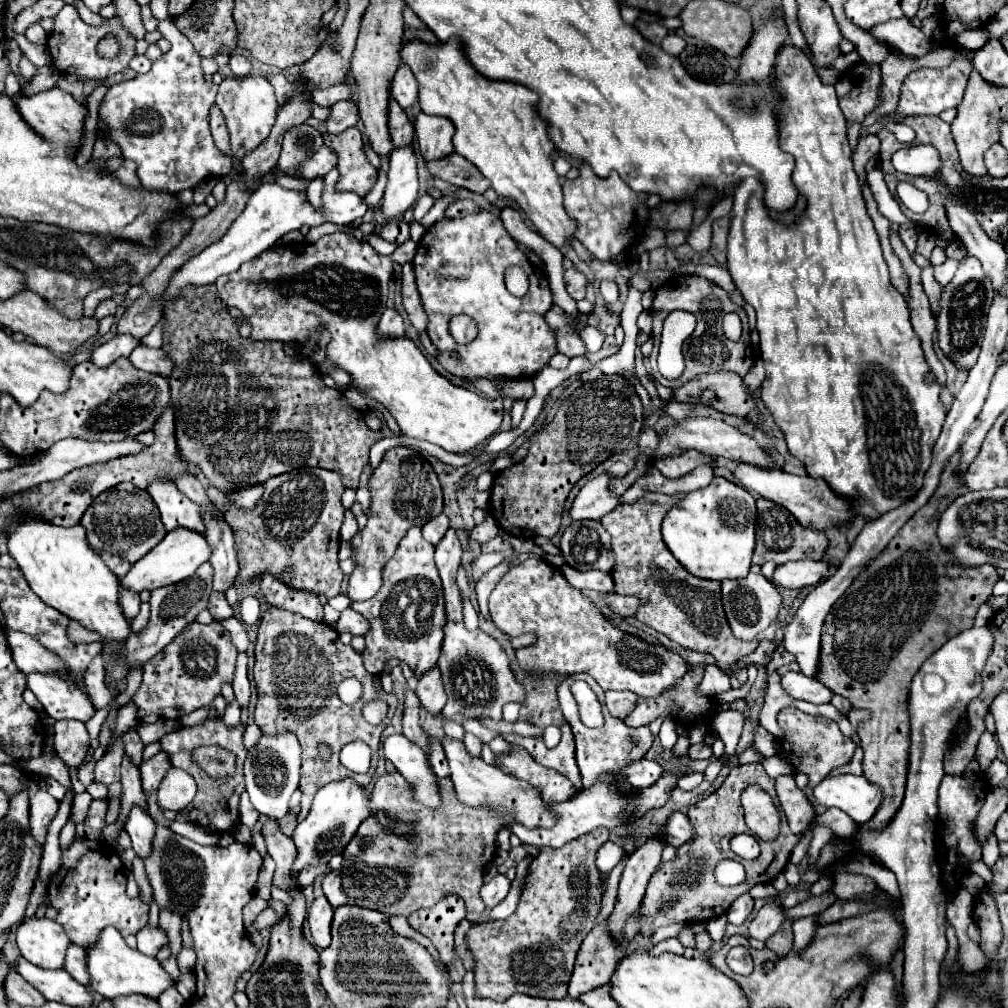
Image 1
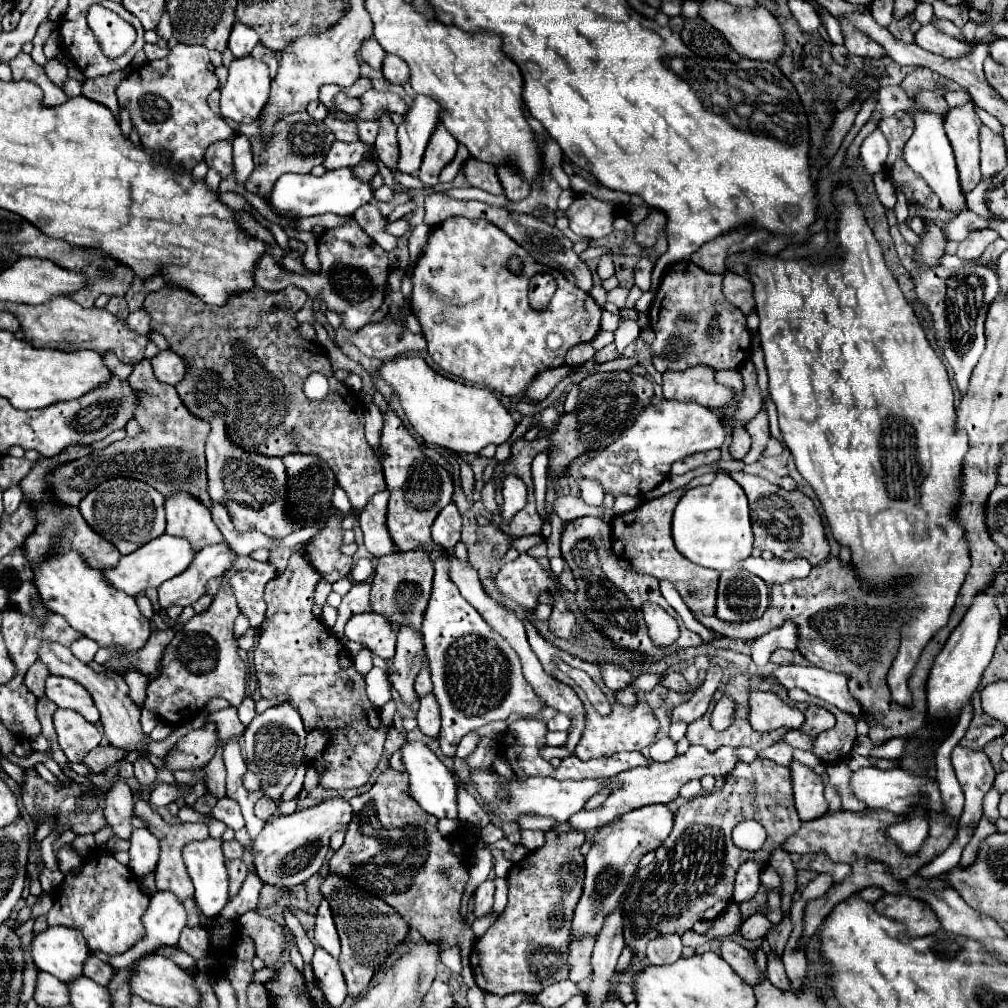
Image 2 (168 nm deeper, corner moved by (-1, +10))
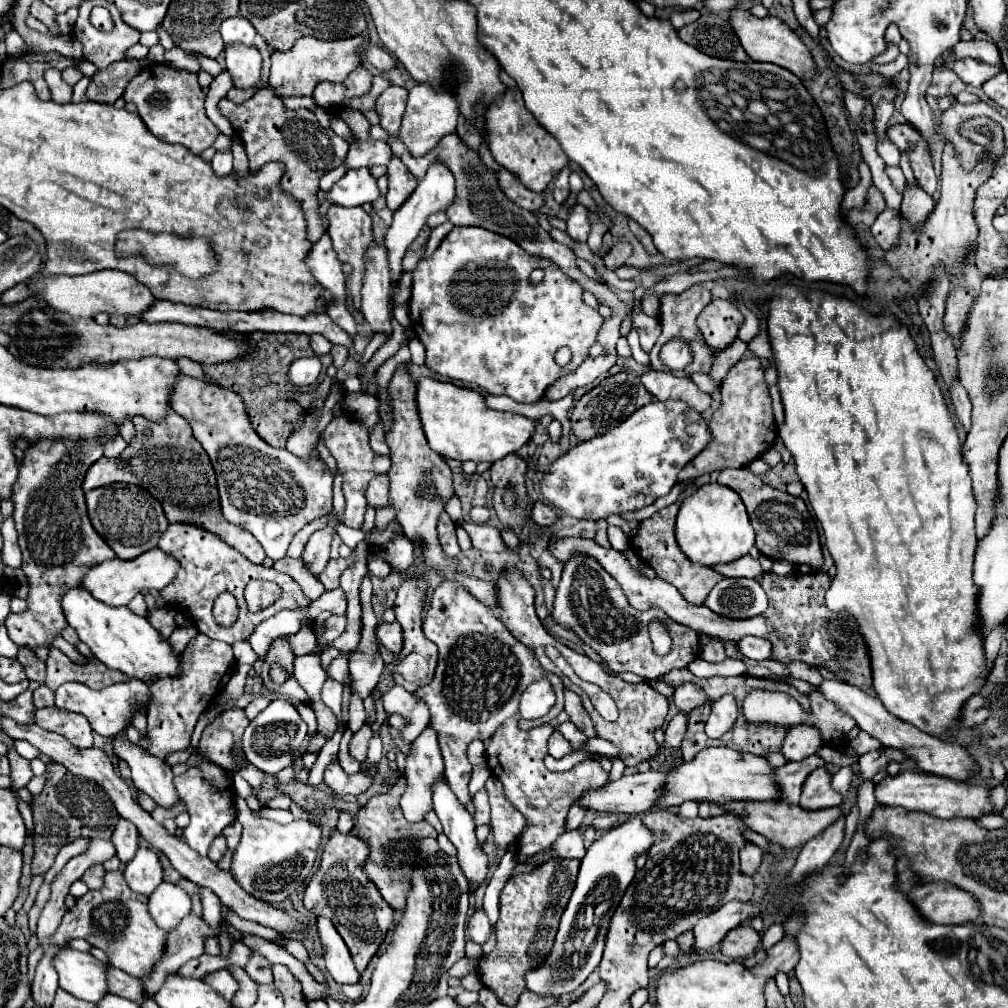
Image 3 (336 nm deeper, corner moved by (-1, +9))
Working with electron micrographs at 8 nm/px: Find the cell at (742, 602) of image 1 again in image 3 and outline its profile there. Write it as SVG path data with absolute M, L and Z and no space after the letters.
M726 577L706 597L706 605L730 619L748 619L766 611L768 599L756 579Z

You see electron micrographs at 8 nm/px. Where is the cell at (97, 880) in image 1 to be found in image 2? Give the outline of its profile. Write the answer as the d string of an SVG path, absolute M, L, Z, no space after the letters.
M110 854L92 856L78 876L68 876L58 888L52 910L46 914L48 926L66 926L84 934L90 950L102 950L116 956L130 950L144 938L142 914L148 908L148 896L140 890L130 870Z

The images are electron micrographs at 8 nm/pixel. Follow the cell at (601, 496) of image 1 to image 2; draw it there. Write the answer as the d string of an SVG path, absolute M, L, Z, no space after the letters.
M558 496L552 510L564 522L572 522L572 520L582 518L582 516L598 516L598 514L602 514L602 508L588 506L580 496Z

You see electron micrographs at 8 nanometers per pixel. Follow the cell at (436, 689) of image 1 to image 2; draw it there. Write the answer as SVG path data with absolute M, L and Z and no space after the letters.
M432 694L420 700L420 710L416 718L418 718L418 728L422 730L422 734L436 740L440 732L440 708L436 706L436 700L432 698Z

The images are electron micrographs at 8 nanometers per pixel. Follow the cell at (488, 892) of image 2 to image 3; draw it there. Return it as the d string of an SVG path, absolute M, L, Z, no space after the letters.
M474 909L474 913L468 919L466 933L472 941L482 943L482 945L486 943L488 935L490 935L490 921L488 921L488 915L486 915L484 909Z

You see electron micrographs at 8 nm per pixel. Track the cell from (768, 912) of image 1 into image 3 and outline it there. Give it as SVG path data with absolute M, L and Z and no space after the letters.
M740 925L732 929L722 941L722 953L728 957L748 957L760 947L760 935L752 925Z

